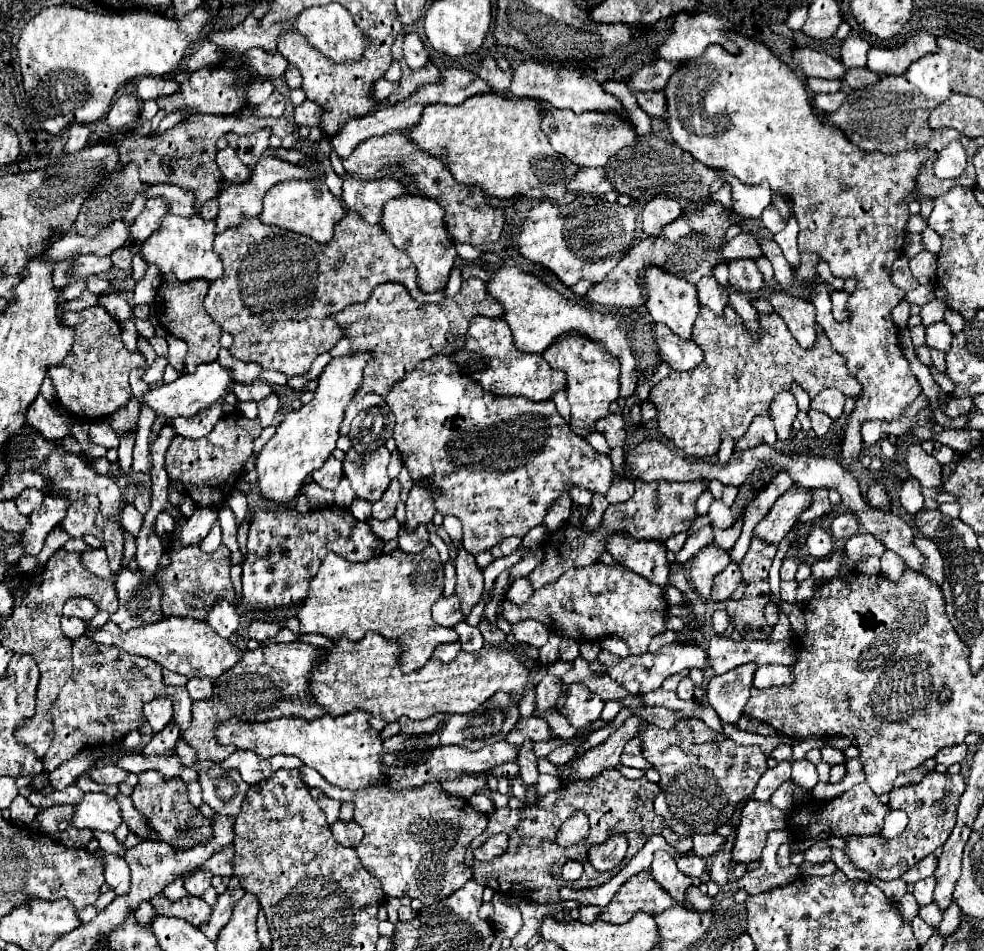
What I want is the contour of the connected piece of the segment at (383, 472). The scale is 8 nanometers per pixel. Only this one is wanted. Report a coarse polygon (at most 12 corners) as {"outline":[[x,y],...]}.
{"outline":[[389,451],[345,453],[343,473],[357,497],[381,499],[391,481]]}

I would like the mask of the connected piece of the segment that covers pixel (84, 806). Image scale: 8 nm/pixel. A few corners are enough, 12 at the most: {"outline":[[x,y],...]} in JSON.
{"outline":[[85,793],[69,819],[73,827],[113,833],[119,805],[107,793]]}

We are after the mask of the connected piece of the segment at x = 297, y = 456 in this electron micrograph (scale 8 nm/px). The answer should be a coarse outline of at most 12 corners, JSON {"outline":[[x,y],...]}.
{"outline":[[371,353],[331,359],[255,463],[259,489],[291,501],[331,457]]}

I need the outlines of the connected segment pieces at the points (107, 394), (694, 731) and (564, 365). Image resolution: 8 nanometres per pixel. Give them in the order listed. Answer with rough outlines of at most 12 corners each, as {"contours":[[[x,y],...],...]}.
{"contours":[[[101,305],[65,311],[75,341],[49,375],[75,417],[103,417],[133,397],[119,321]],[[697,717],[637,735],[681,837],[729,825],[767,771]],[[581,335],[545,353],[567,373],[571,429],[585,435],[619,399],[619,361]]]}

